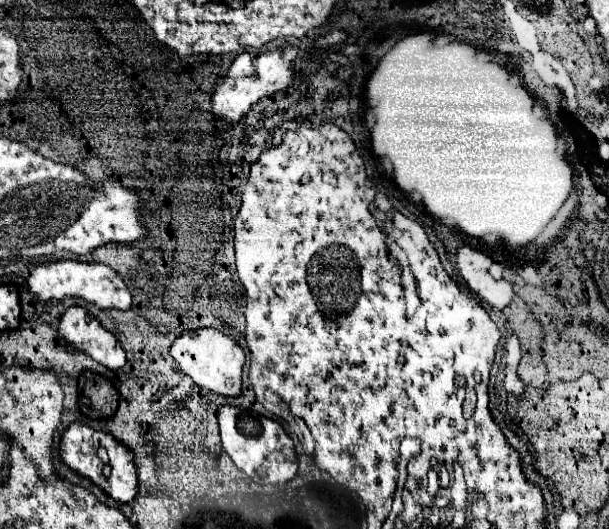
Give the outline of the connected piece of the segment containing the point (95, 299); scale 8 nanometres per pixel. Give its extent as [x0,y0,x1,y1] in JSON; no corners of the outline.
[26,261,132,309]

